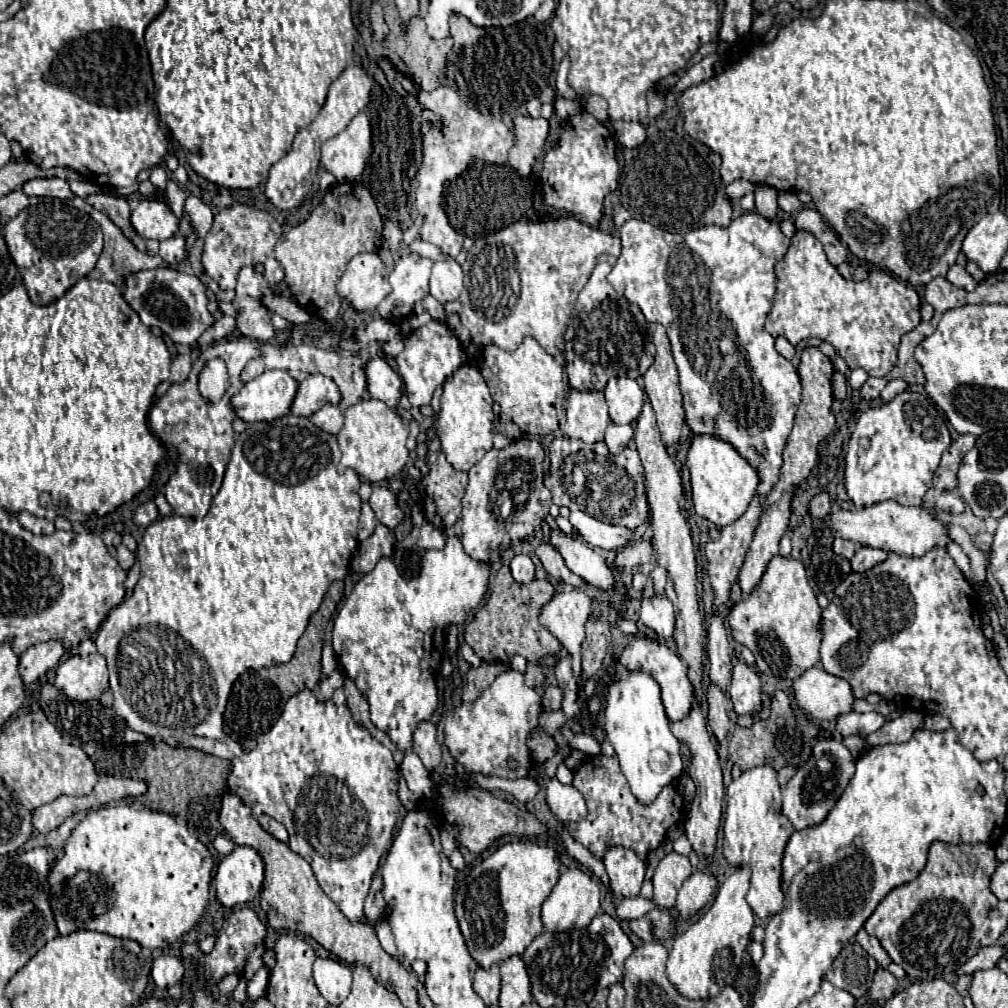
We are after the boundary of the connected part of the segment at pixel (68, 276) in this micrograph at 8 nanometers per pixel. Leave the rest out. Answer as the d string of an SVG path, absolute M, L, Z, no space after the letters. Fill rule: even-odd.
M43 197L13 217L3 227L3 237L35 305L59 299L81 277L91 273L103 249L103 233L97 221L89 213L51 197Z

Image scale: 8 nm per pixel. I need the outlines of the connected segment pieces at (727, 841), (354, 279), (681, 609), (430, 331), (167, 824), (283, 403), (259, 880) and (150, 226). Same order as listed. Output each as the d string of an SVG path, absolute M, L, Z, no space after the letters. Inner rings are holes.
M771 765L755 767L745 771L737 781L733 779L731 785L727 787L727 811L725 811L725 821L723 821L723 855L729 861L729 865L747 865L751 867L751 887L747 893L747 903L753 909L753 913L759 919L773 917L783 911L783 881L781 881L781 853L785 853L785 845L795 831L791 821L781 813L781 787L777 783L777 771Z
M363 253L349 261L345 273L337 281L337 293L355 311L373 311L391 291L387 267L377 253Z
M647 401L643 405L643 411L635 423L635 443L637 451L641 455L641 463L645 467L645 477L647 477L647 497L649 497L649 507L651 507L651 527L653 527L653 545L657 547L657 553L663 555L659 563L667 569L667 587L665 595L675 607L675 641L679 647L681 659L689 665L689 679L693 681L697 699L701 699L701 659L703 659L703 617L697 607L697 595L695 595L695 575L697 575L697 559L695 559L695 547L691 541L691 529L687 525L687 519L683 517L679 509L679 499L683 497L683 485L679 471L669 457L661 433L657 429L655 413L651 409L651 403Z
M429 321L427 325L411 331L405 337L405 349L395 357L399 375L405 383L405 393L413 407L425 407L431 403L435 389L461 365L467 363L467 353L455 333L443 321Z
M105 805L97 811L89 811L89 815L73 829L63 847L63 855L49 873L49 903L55 913L59 935L93 929L113 937L133 939L147 949L163 949L167 943L175 943L199 925L205 915L213 865L211 851L187 831L185 823L175 821L175 817L167 813L141 811L131 805Z
M271 369L249 381L233 399L233 409L239 419L253 421L273 421L291 411L291 403L299 383L281 369Z
M235 847L217 867L217 901L225 907L253 901L263 889L263 873L265 863L253 847Z
M143 199L131 213L135 231L145 239L165 241L179 231L179 217L165 201Z

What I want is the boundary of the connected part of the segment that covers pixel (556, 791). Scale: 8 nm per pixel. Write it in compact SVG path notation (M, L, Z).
M551 779L545 789L545 801L555 819L563 825L571 821L581 821L587 815L585 801L573 785L561 785L557 779Z

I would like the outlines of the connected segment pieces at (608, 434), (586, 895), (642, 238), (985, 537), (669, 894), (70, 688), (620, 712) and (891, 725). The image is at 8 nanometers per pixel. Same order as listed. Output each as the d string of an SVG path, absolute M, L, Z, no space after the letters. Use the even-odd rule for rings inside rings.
M609 423L607 431L605 431L605 443L609 447L611 453L621 453L629 441L633 439L633 427L631 425L617 425L617 423Z
M569 867L559 877L559 883L553 887L551 895L541 907L541 919L547 931L569 931L569 929L583 929L591 923L591 919L599 913L599 901L601 901L601 889L597 879L579 867Z
M745 213L733 219L729 227L705 225L689 231L687 235L673 235L639 219L629 219L623 225L617 225L615 231L621 239L621 255L613 271L607 275L607 281L617 293L625 295L629 303L637 303L647 321L653 319L653 323L661 323L667 329L673 359L679 371L687 425L695 435L713 433L731 443L759 473L757 495L753 497L749 509L735 523L721 529L719 541L709 541L705 545L711 585L715 589L715 603L725 605L761 515L761 501L777 483L779 467L783 463L781 451L787 435L791 433L793 417L801 401L797 369L791 365L791 361L775 351L775 339L763 327L775 295L773 265L785 255L789 239L781 233L777 221L769 221L759 213Z
M987 531L977 533L977 535L973 537L973 545L975 545L977 549L981 549L983 553L987 553L987 551L991 549L991 541L993 541L993 535L991 535L991 533L987 533Z
M675 851L665 855L653 875L653 903L659 909L673 909L677 891L691 873L693 869L685 855L679 855Z
M99 653L71 655L59 663L55 687L75 701L99 699L109 687L105 659Z
M643 669L629 671L625 679L617 679L607 687L605 735L615 749L621 771L627 777L633 795L641 803L651 803L665 785L679 779L683 771L679 741L669 729L669 719L661 703L661 689Z
M905 711L899 719L887 721L879 731L871 733L867 737L867 743L871 747L875 745L887 745L887 743L905 743L911 739L915 729L919 729L923 723L923 715L917 711Z

